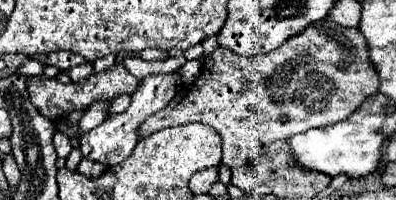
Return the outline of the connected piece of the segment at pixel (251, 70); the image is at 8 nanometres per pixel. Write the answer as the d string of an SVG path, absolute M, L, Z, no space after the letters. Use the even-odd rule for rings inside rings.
M325 18L269 54L245 58L229 50L215 50L205 56L201 76L193 84L181 86L169 106L149 116L141 124L139 136L189 122L209 124L223 140L223 164L233 170L251 166L265 146L279 138L347 120L365 98L377 92L379 76L371 66L365 36L357 28L337 26Z

